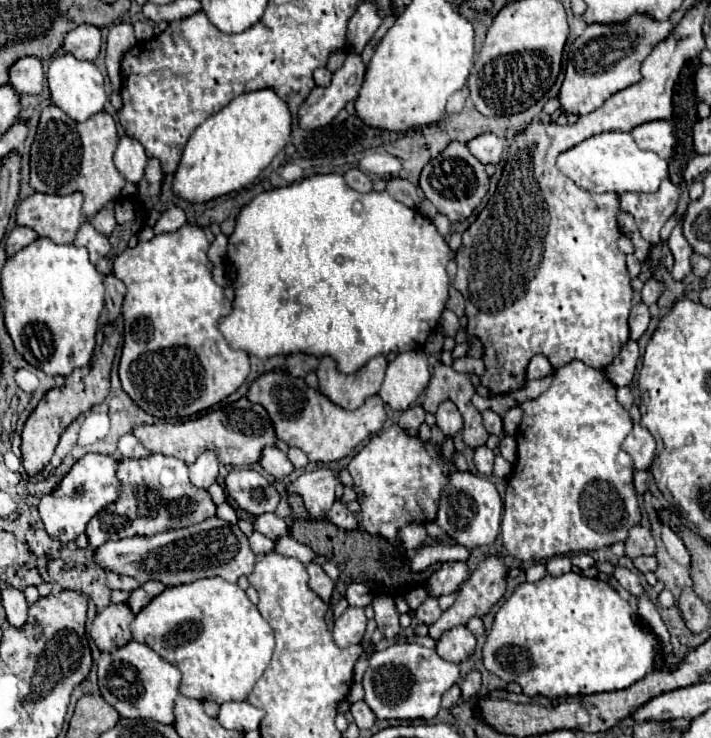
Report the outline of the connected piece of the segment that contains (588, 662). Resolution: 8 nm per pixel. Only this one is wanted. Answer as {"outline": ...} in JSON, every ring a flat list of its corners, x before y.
{"outline":[[565,573,561,577,551,577,551,575,545,575,541,581,535,581,535,583,521,583,513,595,499,607,497,615,495,615,495,621,493,621,493,627,487,635,487,643,483,647,483,663,485,667,499,675,501,679,505,679,507,683,509,681,515,681,523,687,523,693,525,695,543,695,543,697,561,697,561,695,591,695,591,693,603,693,603,691,617,691,617,689,625,689,633,683,637,683,639,679,643,679,647,673,653,671,653,663,655,663,655,653,657,653,657,639,651,631,647,631,639,621,635,623,633,615,629,613,629,603,625,599,621,599,621,595,603,579,589,579,589,577,583,577,583,575,577,575,577,573]]}

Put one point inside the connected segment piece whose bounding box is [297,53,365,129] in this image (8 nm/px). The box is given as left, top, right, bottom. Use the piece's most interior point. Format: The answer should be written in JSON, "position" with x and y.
{"position":[320,108]}

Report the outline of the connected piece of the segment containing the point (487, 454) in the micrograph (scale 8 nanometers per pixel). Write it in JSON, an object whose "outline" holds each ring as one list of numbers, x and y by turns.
{"outline":[[484,445,475,449,473,461,475,461,475,467,477,467,477,471,481,475,491,475,491,471,493,471,493,459,495,459,495,455,493,455,493,451,489,447]]}

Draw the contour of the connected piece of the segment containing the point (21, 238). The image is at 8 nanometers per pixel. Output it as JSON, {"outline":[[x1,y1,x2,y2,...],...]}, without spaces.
{"outline":[[15,227,9,237,7,237,7,253,9,257,15,255,19,249,27,247,29,243,33,243,35,239,39,239,39,233,31,227]]}

